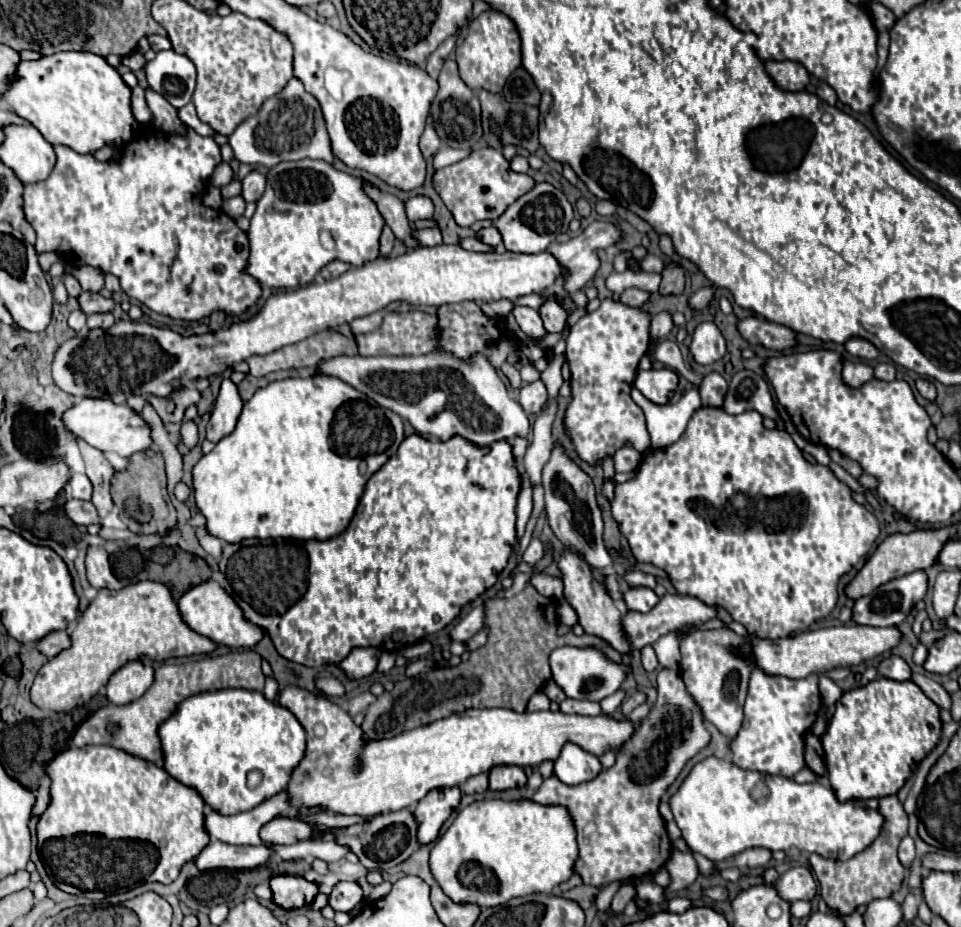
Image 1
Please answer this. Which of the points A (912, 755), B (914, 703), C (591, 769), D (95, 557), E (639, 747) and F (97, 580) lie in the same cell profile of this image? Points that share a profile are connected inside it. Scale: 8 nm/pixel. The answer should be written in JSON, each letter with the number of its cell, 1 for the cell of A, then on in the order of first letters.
{"A":1,"B":1,"C":2,"D":3,"E":4,"F":3}

